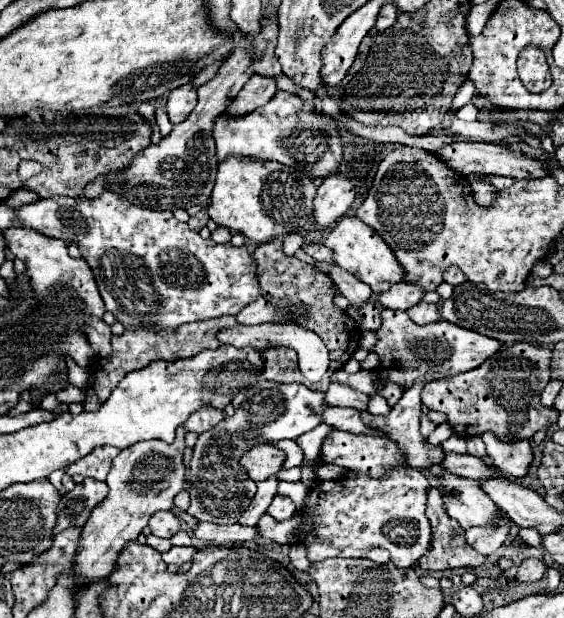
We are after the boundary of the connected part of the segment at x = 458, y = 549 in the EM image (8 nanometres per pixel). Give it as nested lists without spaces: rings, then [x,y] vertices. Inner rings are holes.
[[[437,488],[429,490],[427,502],[427,518],[431,522],[433,538],[427,554],[419,558],[419,568],[433,572],[433,570],[449,570],[449,568],[463,568],[463,566],[479,566],[479,554],[467,544],[465,530],[445,512],[443,496]],[[471,556],[471,564],[467,562]]]

